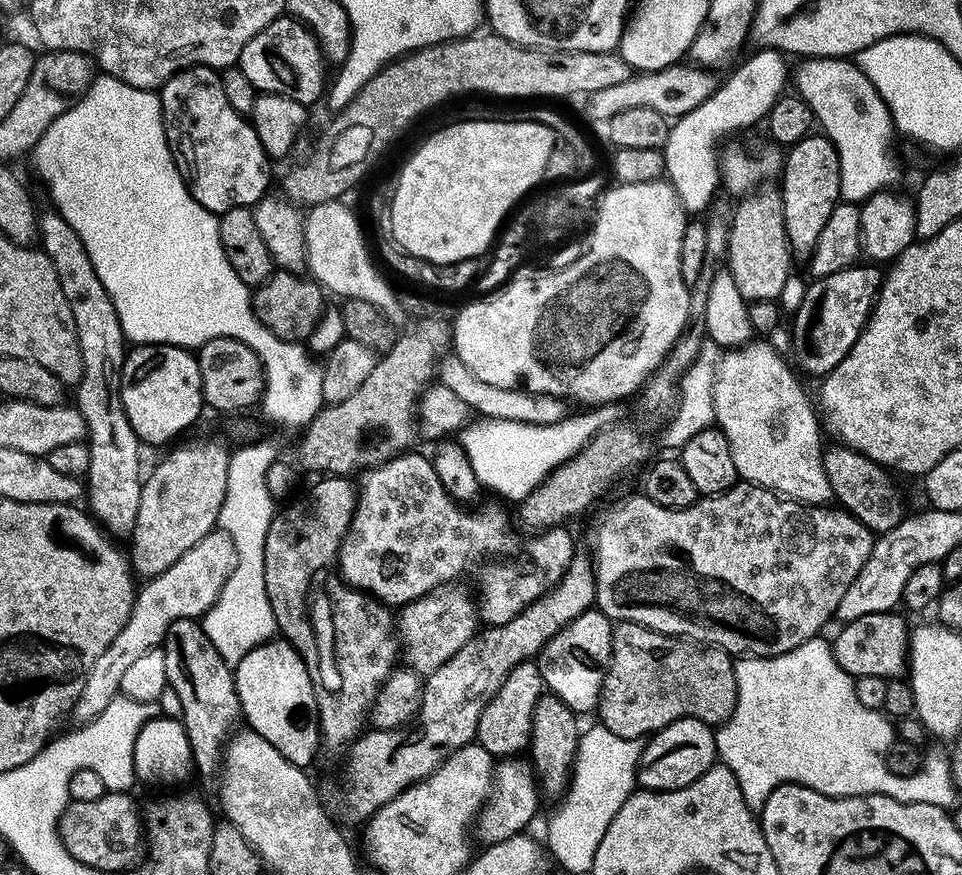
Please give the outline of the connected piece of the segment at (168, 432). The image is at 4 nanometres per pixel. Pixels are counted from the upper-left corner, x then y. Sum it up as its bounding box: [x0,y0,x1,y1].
[120,344,205,445]

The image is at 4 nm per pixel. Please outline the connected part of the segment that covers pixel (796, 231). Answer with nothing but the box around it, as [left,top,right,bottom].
[778,134,842,262]

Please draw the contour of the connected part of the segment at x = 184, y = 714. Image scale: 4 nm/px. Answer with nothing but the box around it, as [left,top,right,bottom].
[162,619,242,776]

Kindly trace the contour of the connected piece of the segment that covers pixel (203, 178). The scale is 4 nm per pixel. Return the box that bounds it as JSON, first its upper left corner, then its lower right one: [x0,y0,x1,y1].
[158,64,270,214]

